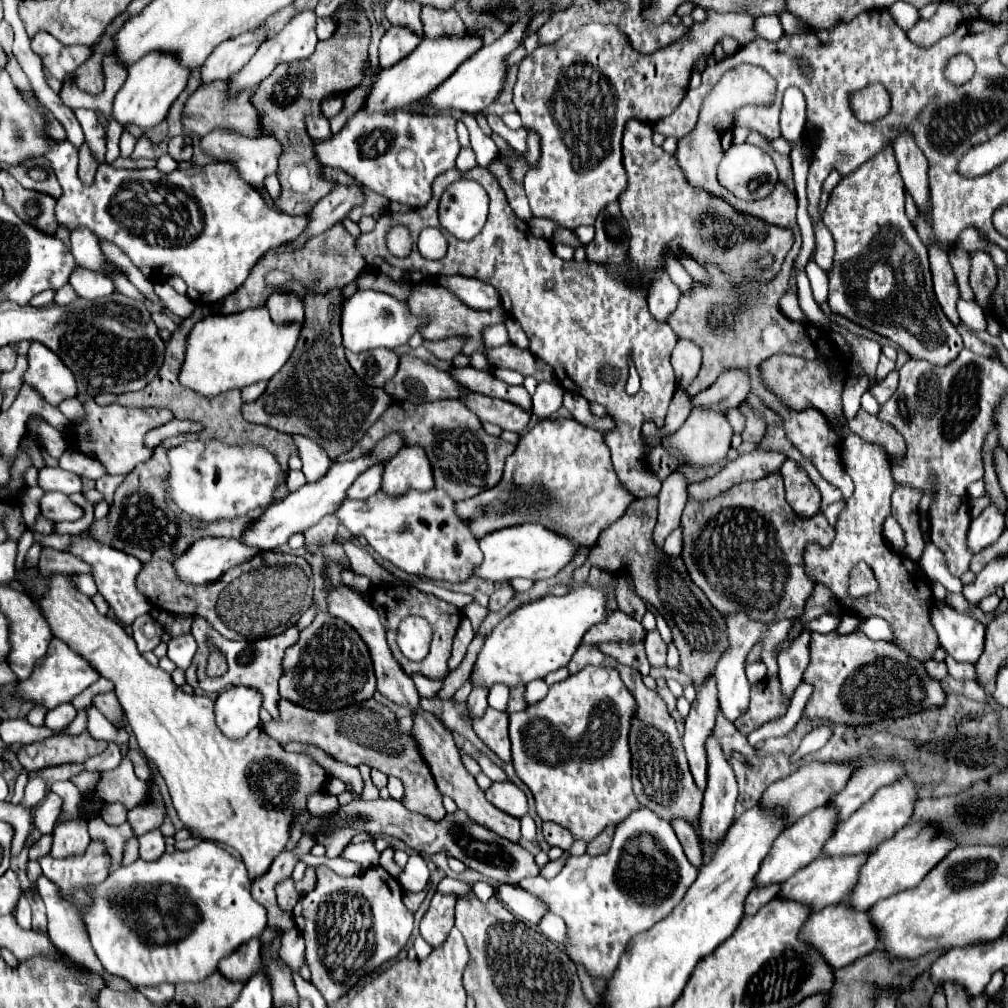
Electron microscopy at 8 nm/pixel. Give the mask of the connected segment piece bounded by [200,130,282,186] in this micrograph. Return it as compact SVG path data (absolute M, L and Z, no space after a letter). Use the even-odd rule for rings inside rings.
M214 130L214 132L210 132L208 136L204 136L200 140L200 146L212 158L222 160L222 162L232 162L238 168L240 176L252 186L262 186L264 176L276 172L278 156L282 152L282 144L274 136L264 136L264 138L254 140L254 138L244 138L240 134L234 134L230 130Z

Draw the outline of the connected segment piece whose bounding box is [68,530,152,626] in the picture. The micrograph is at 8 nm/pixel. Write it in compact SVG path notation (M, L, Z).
M84 530L78 536L72 536L72 546L68 548L68 552L72 552L78 558L84 558L84 562L92 568L90 574L98 586L98 592L104 596L104 600L110 604L110 608L114 610L116 618L120 624L130 626L138 616L150 612L152 604L148 598L142 596L142 592L136 588L136 576L142 570L142 562L126 552L114 550L112 546L106 546L98 540L94 540L88 530Z

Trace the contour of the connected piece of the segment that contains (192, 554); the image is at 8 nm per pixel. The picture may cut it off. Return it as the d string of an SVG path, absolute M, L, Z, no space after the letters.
M202 538L194 542L180 558L176 558L174 568L180 580L188 584L208 584L216 582L226 570L248 562L262 550L246 546L234 538Z

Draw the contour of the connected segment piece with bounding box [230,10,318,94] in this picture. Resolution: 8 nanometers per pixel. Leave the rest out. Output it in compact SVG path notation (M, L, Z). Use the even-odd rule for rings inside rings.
M302 10L302 12L294 14L292 20L282 28L280 34L276 34L274 38L268 38L250 62L240 72L230 76L230 90L234 90L234 94L236 94L240 88L258 86L278 64L308 58L314 52L316 44L318 44L318 38L316 38L316 14L314 14L314 10Z

